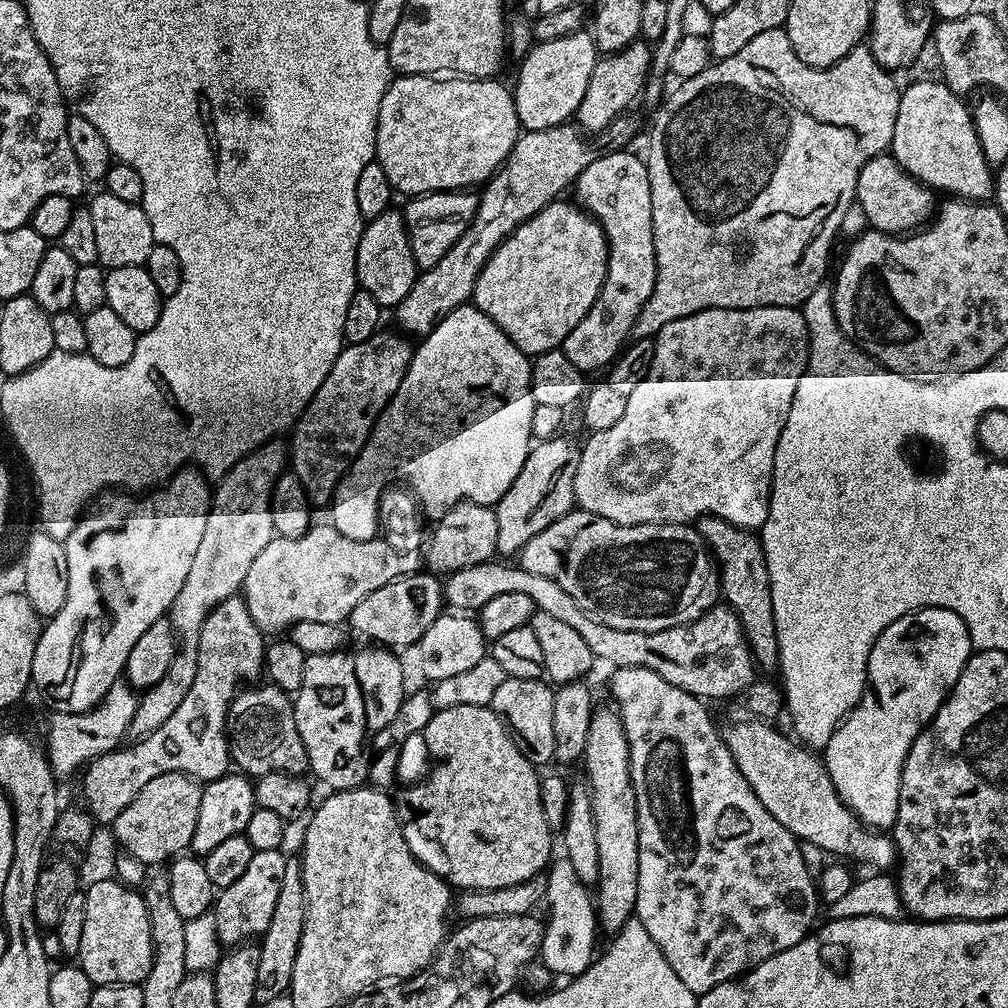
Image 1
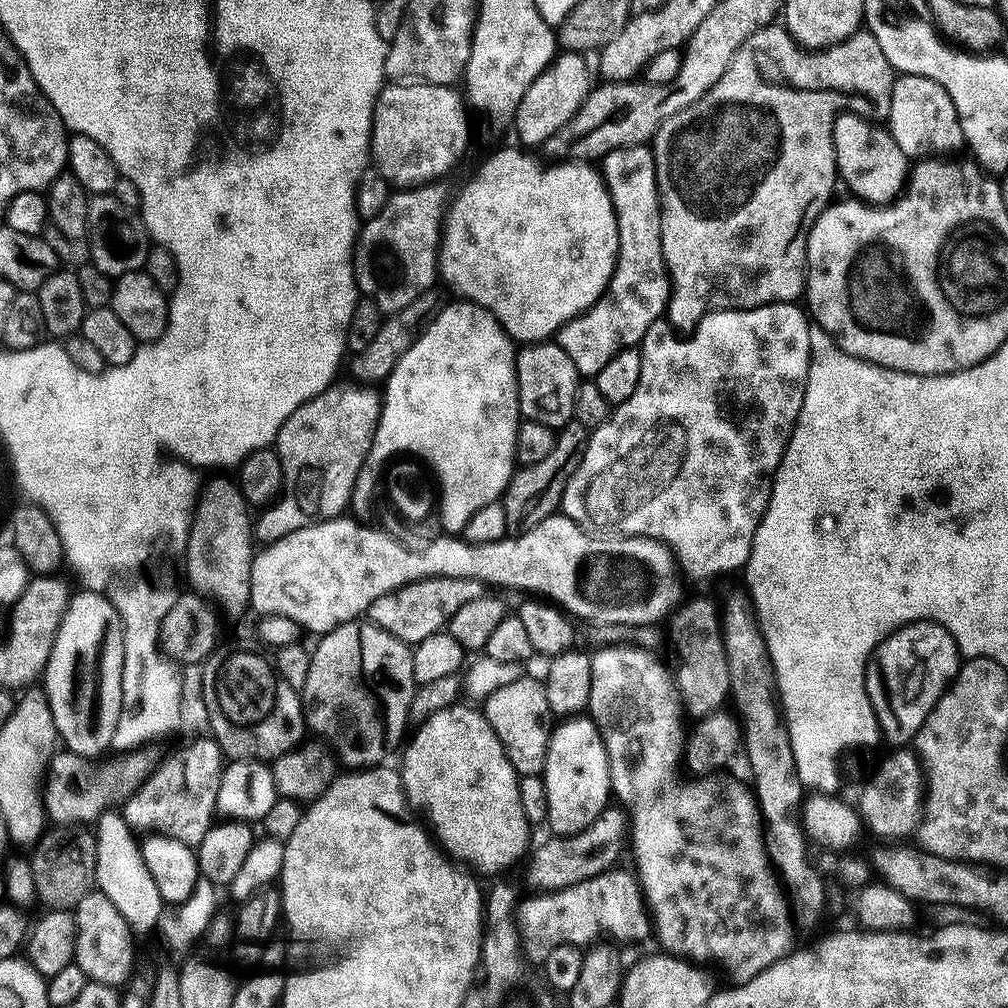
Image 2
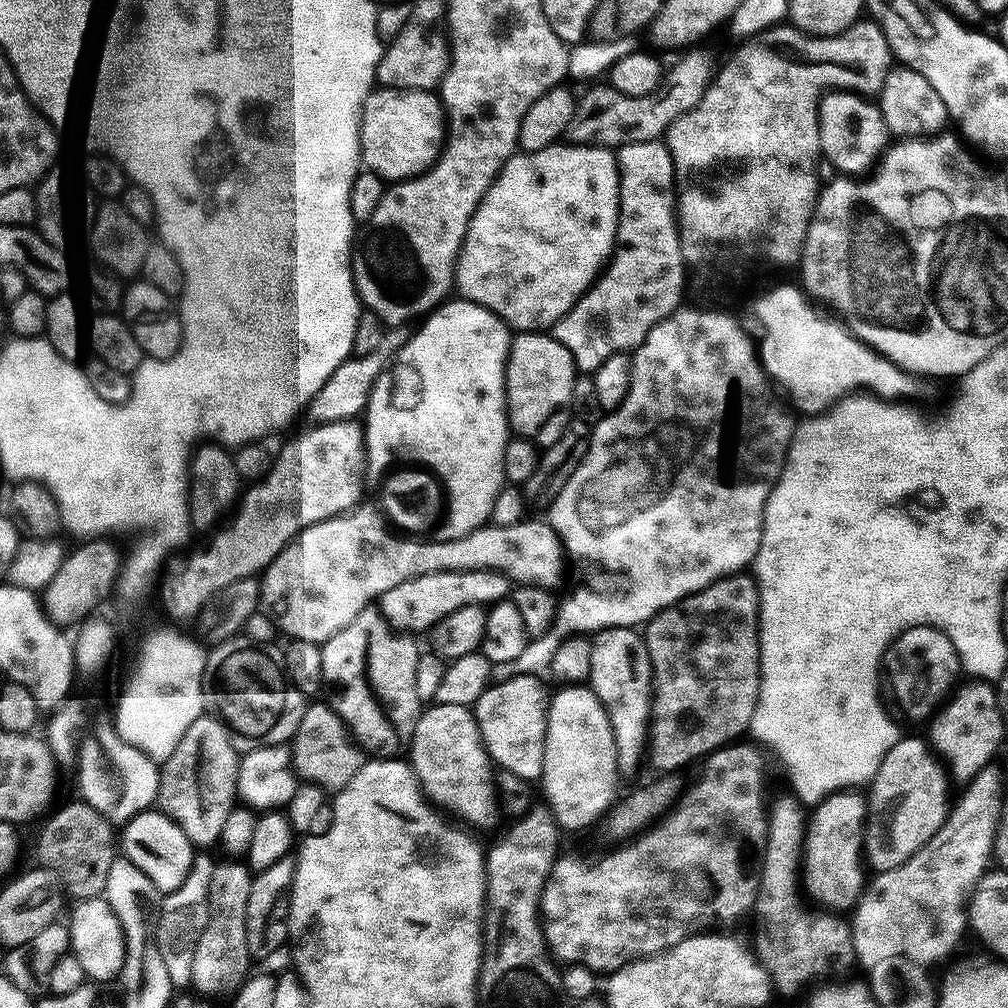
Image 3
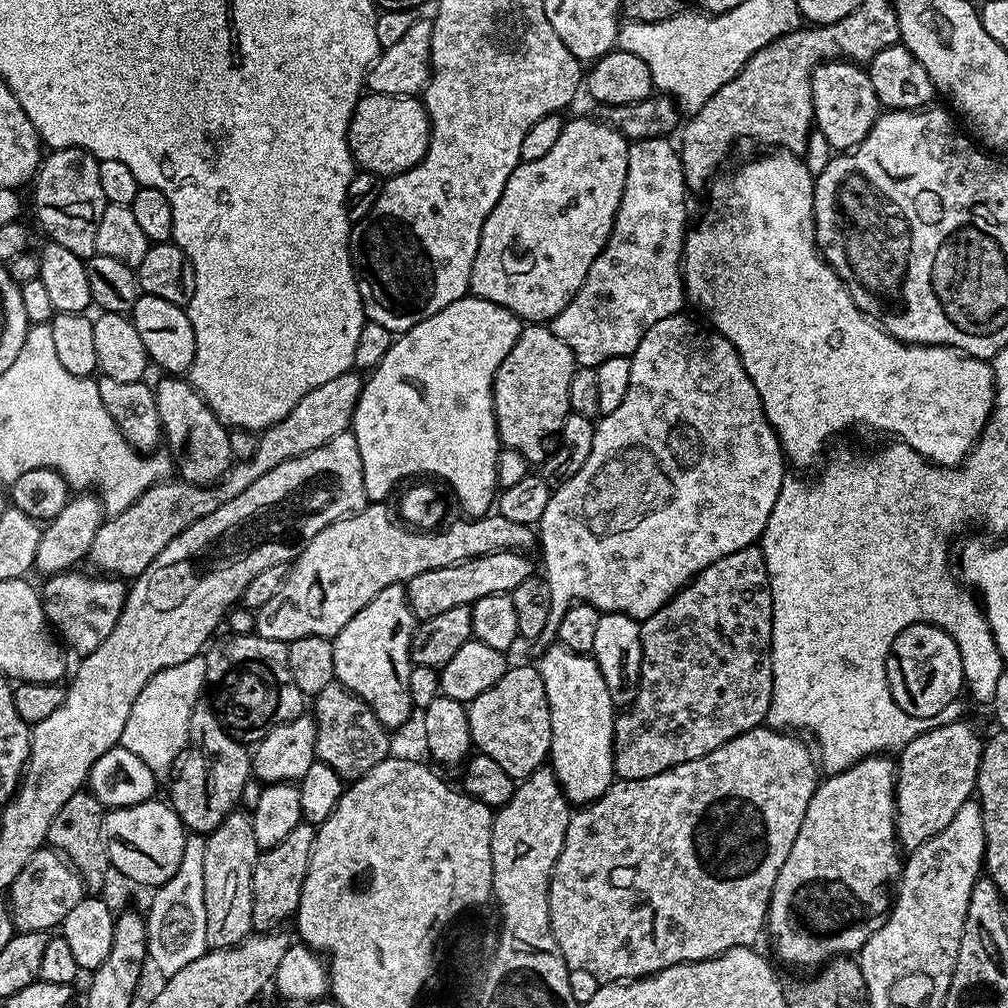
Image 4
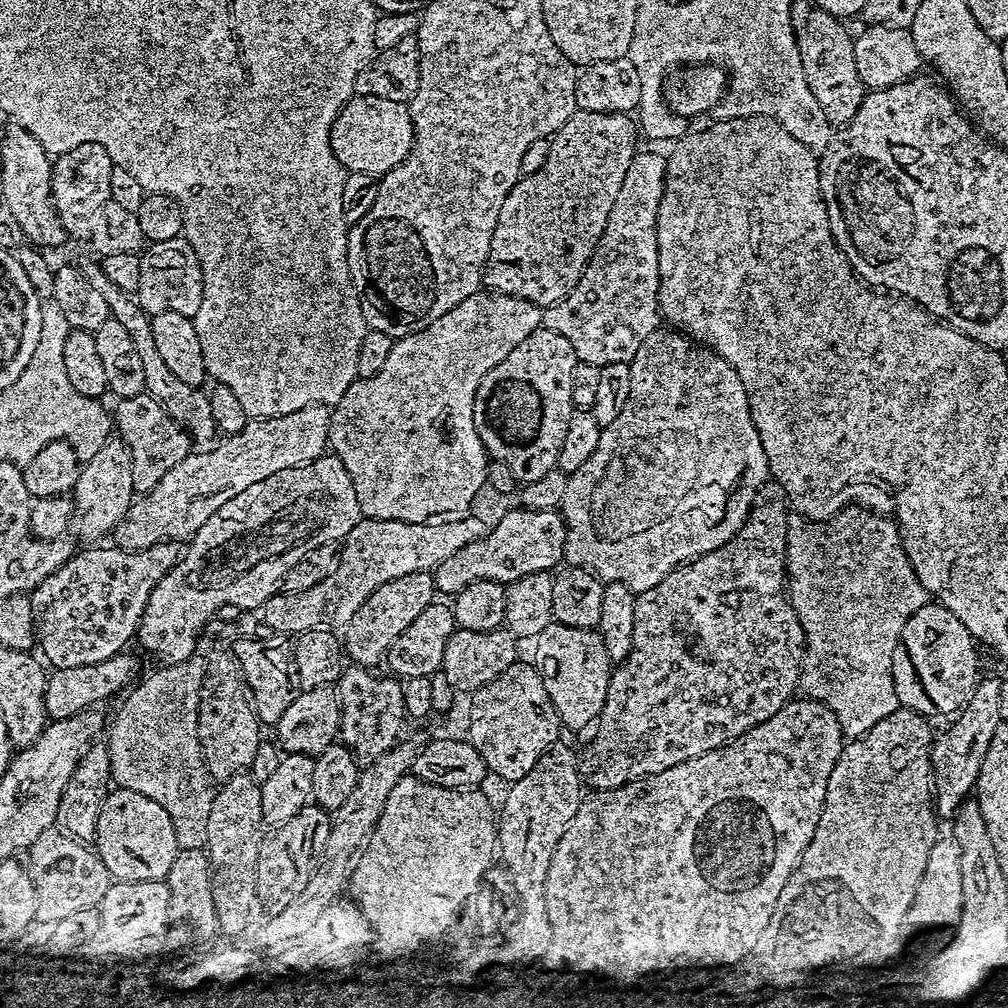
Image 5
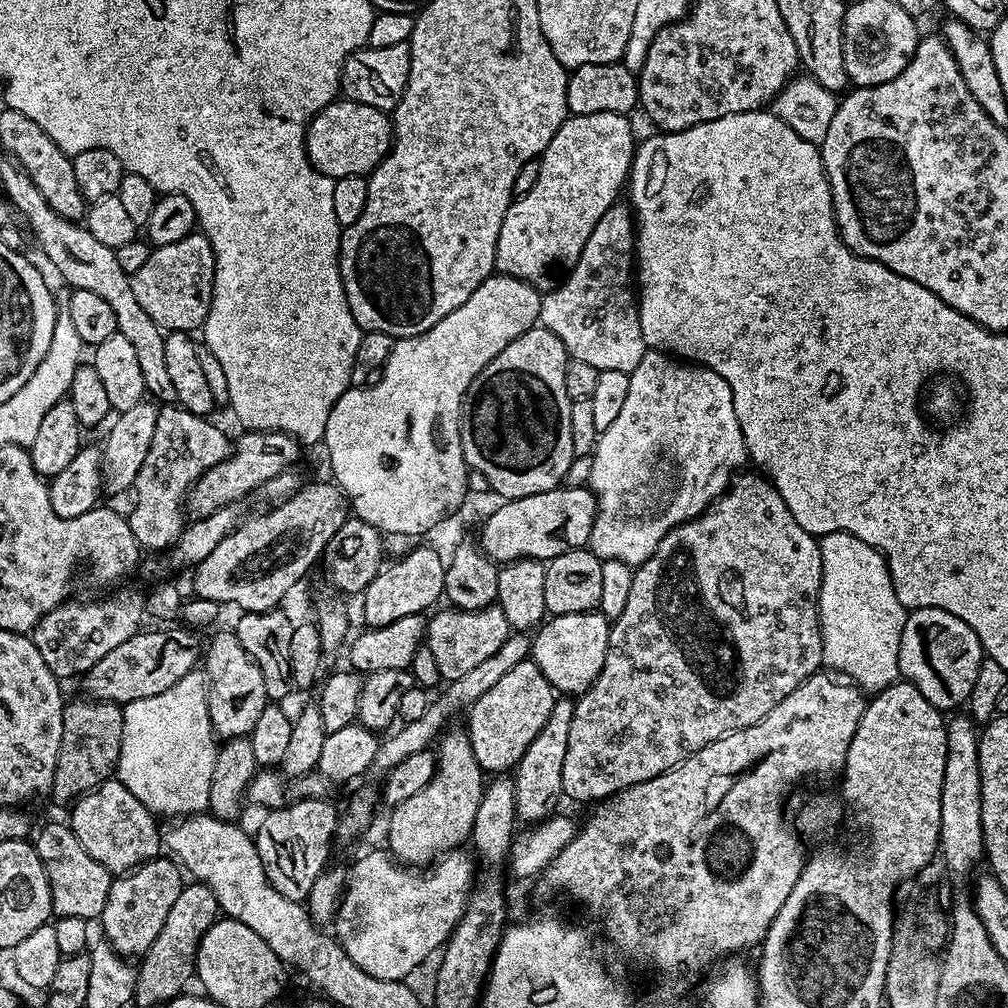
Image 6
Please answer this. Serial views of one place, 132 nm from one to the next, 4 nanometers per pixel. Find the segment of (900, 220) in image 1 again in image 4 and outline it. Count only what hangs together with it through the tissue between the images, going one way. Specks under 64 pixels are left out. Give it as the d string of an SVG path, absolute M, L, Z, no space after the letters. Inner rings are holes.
M826 60L812 72L812 119L815 131L821 132L837 153L855 150L870 134L880 116L882 105L874 94L874 82L861 65L846 60Z

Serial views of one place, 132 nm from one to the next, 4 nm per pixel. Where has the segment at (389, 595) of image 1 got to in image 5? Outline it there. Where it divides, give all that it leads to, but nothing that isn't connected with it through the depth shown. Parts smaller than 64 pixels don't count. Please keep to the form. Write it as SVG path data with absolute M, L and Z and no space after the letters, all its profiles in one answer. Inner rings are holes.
M513 508L513 512L506 513L496 525L493 523L481 540L462 546L462 550L450 554L446 562L434 569L432 580L437 593L445 592L448 598L455 598L459 592L466 590L466 586L479 580L507 586L518 578L526 578L526 574L552 572L564 560L568 528L564 525L563 515L556 510Z

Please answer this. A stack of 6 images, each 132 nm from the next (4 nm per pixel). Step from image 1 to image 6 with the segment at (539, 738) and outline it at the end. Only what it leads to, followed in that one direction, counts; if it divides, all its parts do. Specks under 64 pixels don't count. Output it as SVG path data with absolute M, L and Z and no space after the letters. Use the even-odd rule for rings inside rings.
M531 658L518 662L514 670L498 678L496 685L490 686L466 713L466 733L480 769L485 774L504 774L509 771L507 768L515 769L527 747L546 725L557 699L552 683Z

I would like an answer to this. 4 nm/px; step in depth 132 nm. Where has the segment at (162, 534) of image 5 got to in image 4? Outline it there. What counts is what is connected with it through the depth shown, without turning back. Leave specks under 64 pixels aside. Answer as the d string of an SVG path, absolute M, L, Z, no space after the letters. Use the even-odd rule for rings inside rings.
M356 370L338 374L338 378L330 378L330 382L322 382L322 386L318 386L318 390L310 390L310 394L306 394L302 402L298 402L298 406L286 414L286 418L263 429L259 433L258 450L252 458L233 463L232 469L218 484L188 484L179 478L169 478L146 490L126 510L109 515L98 526L98 534L94 534L90 553L91 567L117 578L142 575L146 566L150 566L150 562L154 562L154 558L158 558L158 554L162 554L162 550L166 550L166 546L170 546L170 542L174 542L182 530L198 522L198 518L206 518L206 514L214 514L214 510L230 502L230 498L238 498L246 486L262 478L262 474L274 470L274 466L295 456L310 454L310 450L326 446L330 438L349 431L363 388L364 380Z

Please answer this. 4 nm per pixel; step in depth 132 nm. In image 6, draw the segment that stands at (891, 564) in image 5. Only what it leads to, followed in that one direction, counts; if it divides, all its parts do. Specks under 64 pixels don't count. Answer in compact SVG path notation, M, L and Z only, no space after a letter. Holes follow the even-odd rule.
M849 532L819 537L822 556L820 633L824 664L848 676L865 693L875 694L897 683L900 676L898 646L908 612L894 594L884 556L874 546Z

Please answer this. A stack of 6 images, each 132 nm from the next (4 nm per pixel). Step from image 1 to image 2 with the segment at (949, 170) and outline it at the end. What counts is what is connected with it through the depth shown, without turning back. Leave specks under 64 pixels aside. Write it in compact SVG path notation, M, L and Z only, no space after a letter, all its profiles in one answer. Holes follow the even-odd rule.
M900 74L892 81L890 114L886 127L892 133L894 142L909 158L932 158L937 154L954 154L965 147L962 126L954 110L950 94L938 82L925 76Z

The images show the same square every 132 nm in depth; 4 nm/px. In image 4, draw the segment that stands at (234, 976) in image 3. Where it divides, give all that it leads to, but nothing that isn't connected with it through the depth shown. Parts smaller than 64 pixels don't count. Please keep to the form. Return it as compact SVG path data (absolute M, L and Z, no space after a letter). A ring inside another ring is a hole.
M247 811L232 812L206 836L206 859L202 862L202 882L206 890L206 942L209 949L235 948L252 932L252 875L258 849L254 842L252 817Z

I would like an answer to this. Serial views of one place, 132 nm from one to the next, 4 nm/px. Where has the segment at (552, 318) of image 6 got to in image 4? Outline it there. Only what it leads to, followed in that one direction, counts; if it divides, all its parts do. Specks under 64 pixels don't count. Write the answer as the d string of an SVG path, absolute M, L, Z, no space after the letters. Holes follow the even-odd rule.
M663 136L633 140L628 146L628 165L626 166L626 186L622 190L620 205L614 218L612 232L606 246L594 258L586 282L574 294L572 301L550 321L552 333L566 346L570 346L572 356L582 368L597 368L606 358L631 357L638 350L638 342L662 318L681 315L685 311L686 293L684 291L684 238L689 227L688 204L684 199L690 189L684 183L684 163L675 143Z

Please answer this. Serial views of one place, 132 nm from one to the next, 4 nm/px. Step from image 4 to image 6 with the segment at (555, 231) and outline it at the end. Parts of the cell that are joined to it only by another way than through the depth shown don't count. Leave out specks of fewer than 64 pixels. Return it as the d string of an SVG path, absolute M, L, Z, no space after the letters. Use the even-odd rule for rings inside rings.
M603 112L602 114L586 114L585 116L569 115L568 119L564 121L558 134L554 134L554 138L550 138L550 146L546 146L544 155L539 157L538 182L534 182L534 186L530 186L527 194L513 199L512 204L506 210L506 218L502 218L502 230L498 230L498 246L496 247L495 271L499 275L525 280L527 284L531 284L537 290L551 290L556 287L561 277L571 272L582 254L582 246L586 246L586 238L590 238L594 226L598 226L598 218L602 218L602 214L606 214L606 210L610 210L613 204L621 199L620 187L623 184L625 187L626 181L629 179L634 159L634 143L632 144L632 124L628 119L627 115L618 112Z

